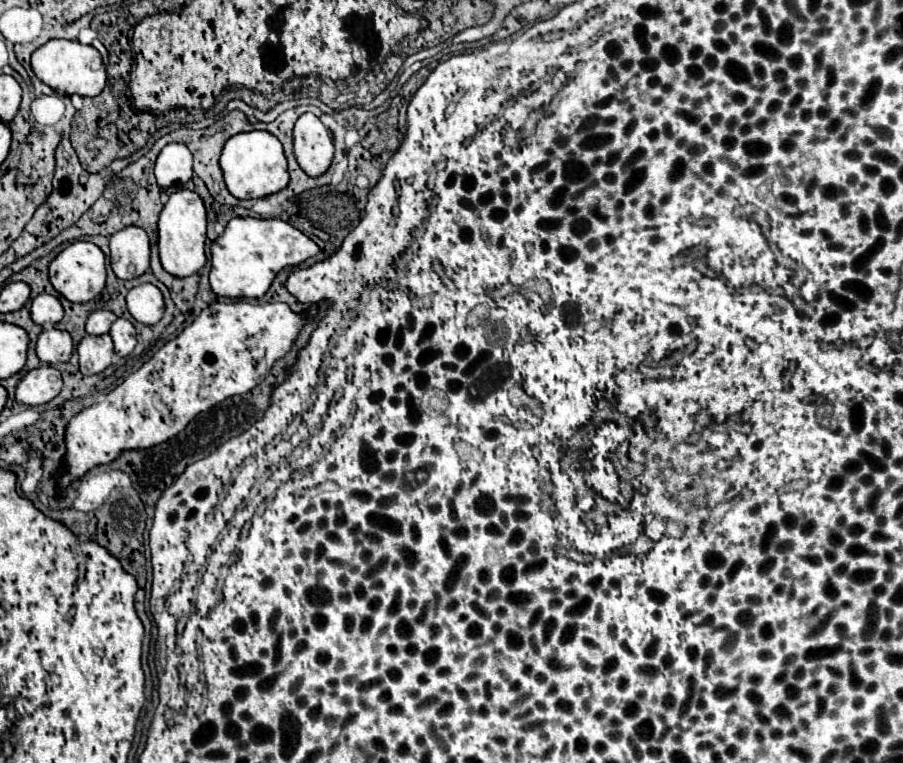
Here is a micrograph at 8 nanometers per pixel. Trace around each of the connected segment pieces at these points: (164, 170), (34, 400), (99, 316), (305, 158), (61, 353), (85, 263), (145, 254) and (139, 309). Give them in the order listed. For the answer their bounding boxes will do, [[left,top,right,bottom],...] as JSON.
[[155,144,193,188],[15,366,61,406],[87,310,117,334],[293,114,333,176],[37,330,73,364],[49,242,105,304],[109,226,149,280],[127,284,165,326]]

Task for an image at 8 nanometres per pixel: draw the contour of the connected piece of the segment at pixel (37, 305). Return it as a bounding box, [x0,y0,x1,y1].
[31,294,63,324]

